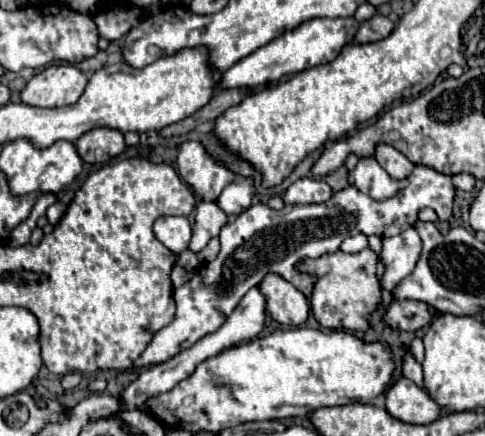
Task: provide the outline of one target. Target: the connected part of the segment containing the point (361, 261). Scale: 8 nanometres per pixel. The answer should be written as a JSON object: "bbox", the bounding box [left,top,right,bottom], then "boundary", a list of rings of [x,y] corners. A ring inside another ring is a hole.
{"bbox":[296,247,380,331],"boundary":[[[370,247],[358,253],[326,253],[318,259],[302,259],[296,265],[296,271],[316,277],[310,309],[314,319],[332,331],[366,331],[370,327],[370,315],[380,307],[380,283],[376,279],[376,255]]]}

